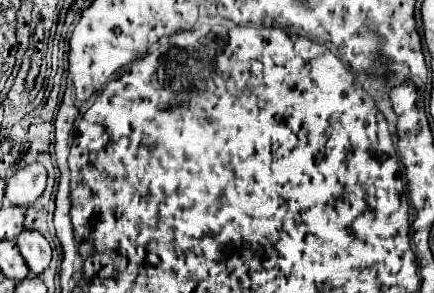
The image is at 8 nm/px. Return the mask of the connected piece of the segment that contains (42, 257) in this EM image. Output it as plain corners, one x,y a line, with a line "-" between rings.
23,230
17,236
17,246
31,270
31,274
41,274
51,262
51,246
37,230

